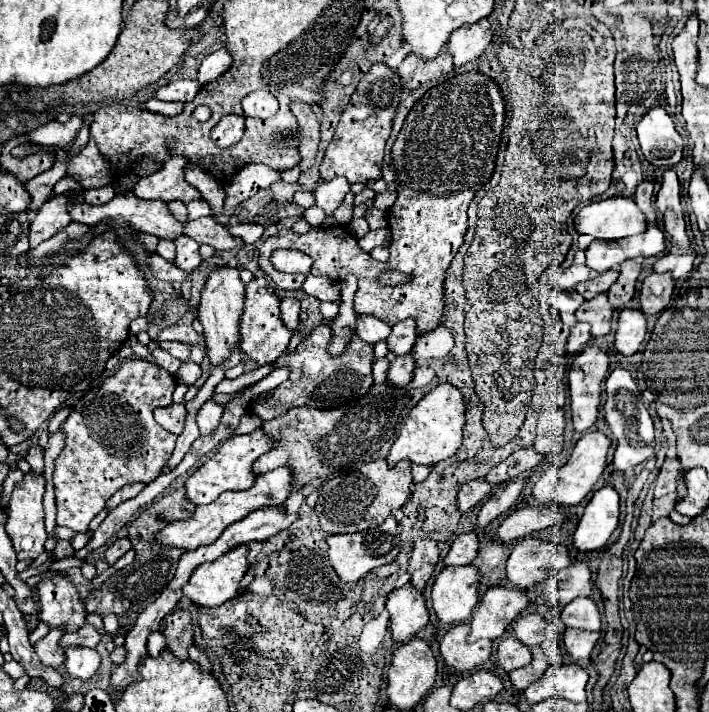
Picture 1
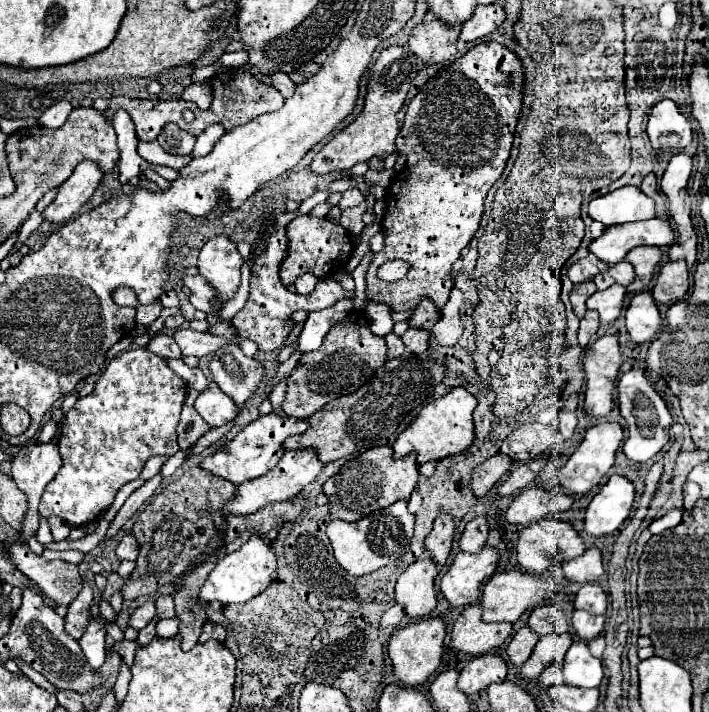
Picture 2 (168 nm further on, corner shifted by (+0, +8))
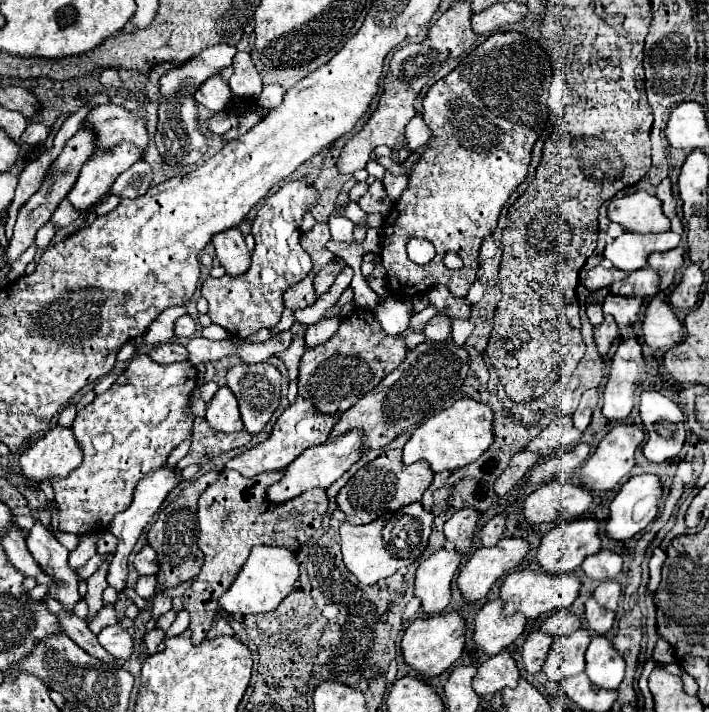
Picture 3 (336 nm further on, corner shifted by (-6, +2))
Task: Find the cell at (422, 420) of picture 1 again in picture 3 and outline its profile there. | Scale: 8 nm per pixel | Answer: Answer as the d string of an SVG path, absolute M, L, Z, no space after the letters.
M460 398L450 408L428 418L412 432L412 436L404 444L404 464L408 466L424 458L434 472L464 468L472 464L482 452L486 452L488 446L494 442L492 422L494 414L486 404L480 404L472 398Z

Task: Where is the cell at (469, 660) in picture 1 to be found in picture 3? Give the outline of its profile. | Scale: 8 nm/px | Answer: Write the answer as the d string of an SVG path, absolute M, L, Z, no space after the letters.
M494 600L484 604L474 620L474 642L482 646L488 654L498 654L502 648L508 648L526 626L526 618L522 614L506 616L502 614L502 600Z

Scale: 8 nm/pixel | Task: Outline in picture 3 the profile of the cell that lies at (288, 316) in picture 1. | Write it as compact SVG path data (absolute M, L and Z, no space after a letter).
M334 258L326 268L322 268L316 278L314 278L314 288L316 288L316 294L324 294L328 292L328 288L334 284L336 276L342 272L342 268L346 266L346 262L342 258Z

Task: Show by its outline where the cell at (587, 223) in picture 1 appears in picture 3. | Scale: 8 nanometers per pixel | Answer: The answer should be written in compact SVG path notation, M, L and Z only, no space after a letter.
M638 192L634 196L628 196L628 202L632 208L632 216L636 216L636 222L630 222L626 226L628 232L668 232L670 230L670 220L662 212L662 202L648 194L648 192Z

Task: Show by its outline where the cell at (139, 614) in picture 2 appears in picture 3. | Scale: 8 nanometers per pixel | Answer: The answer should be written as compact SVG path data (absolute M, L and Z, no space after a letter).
M160 590L160 592L156 594L156 598L154 598L154 620L158 620L158 616L164 614L164 612L168 612L170 608L172 608L170 596L166 596L166 592Z

